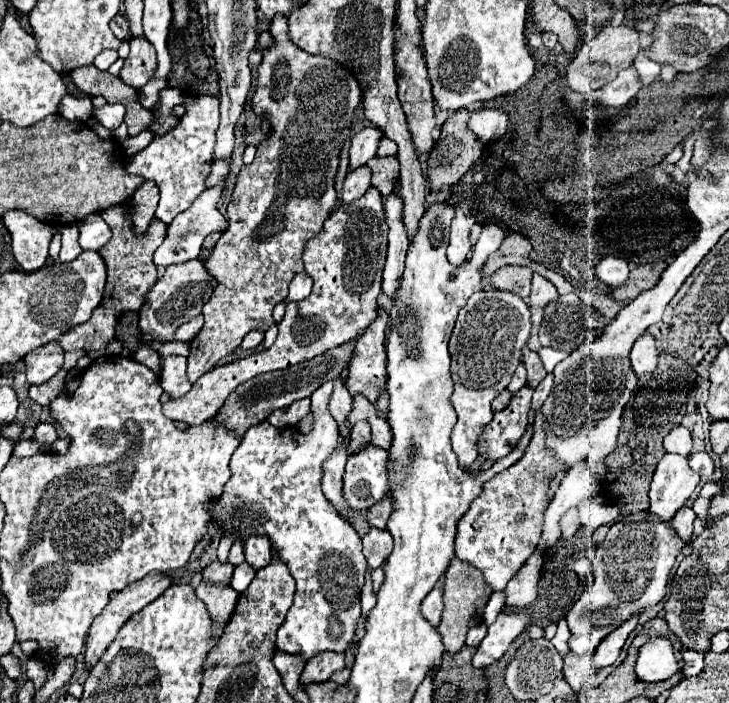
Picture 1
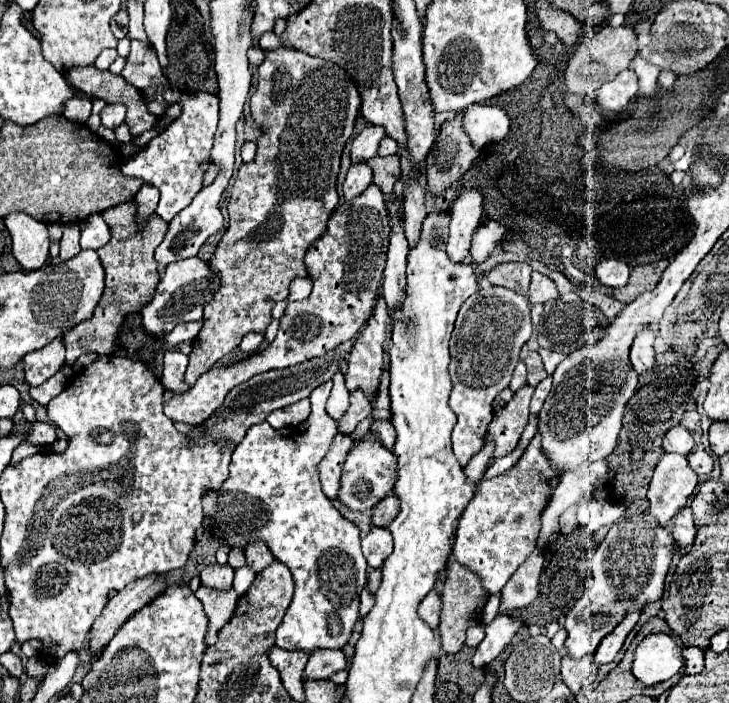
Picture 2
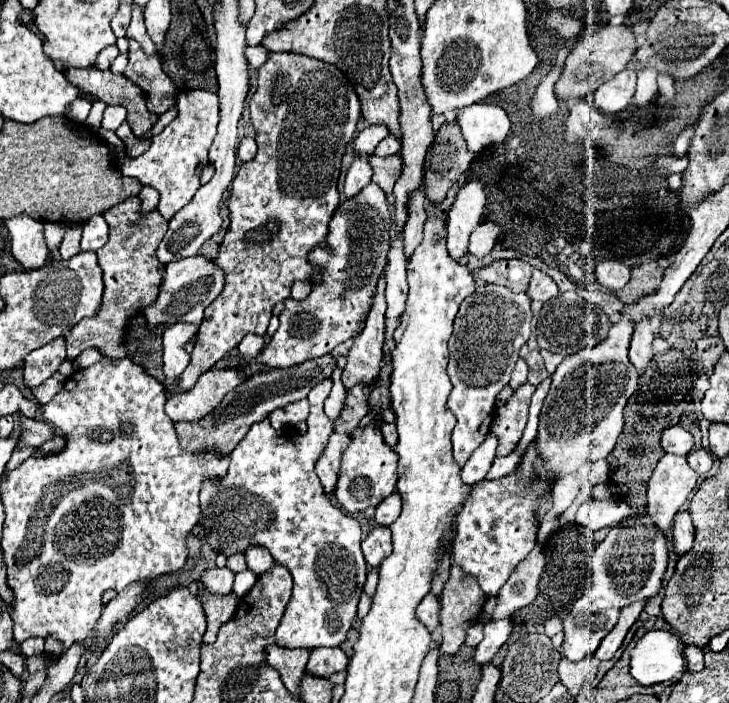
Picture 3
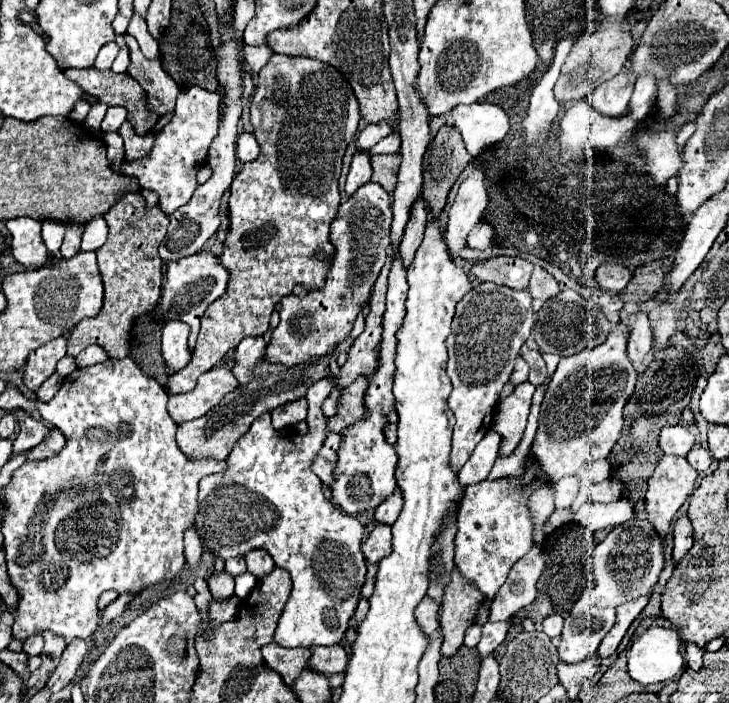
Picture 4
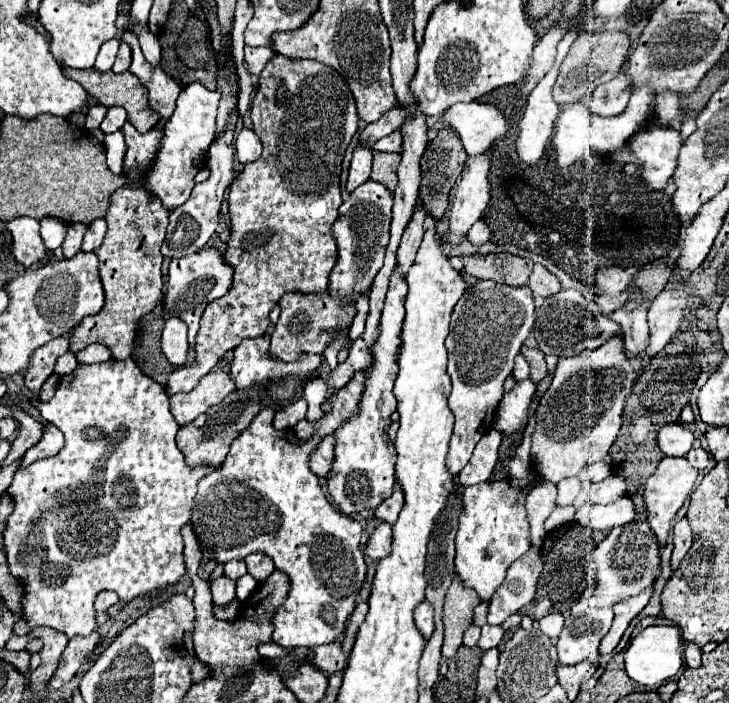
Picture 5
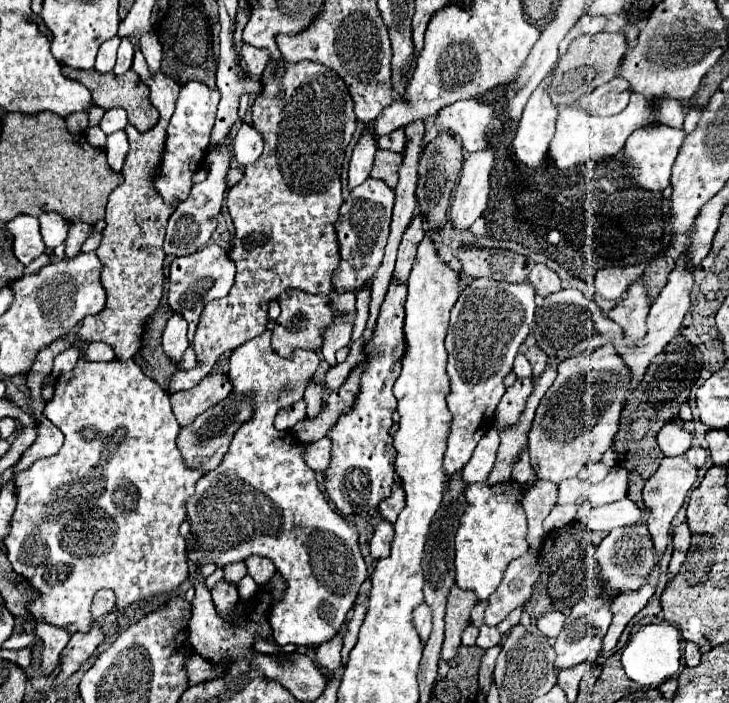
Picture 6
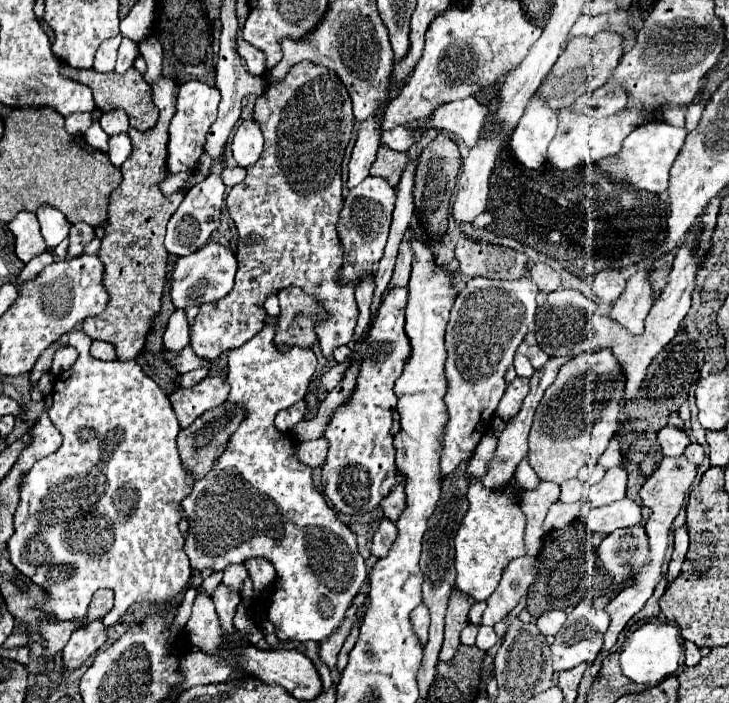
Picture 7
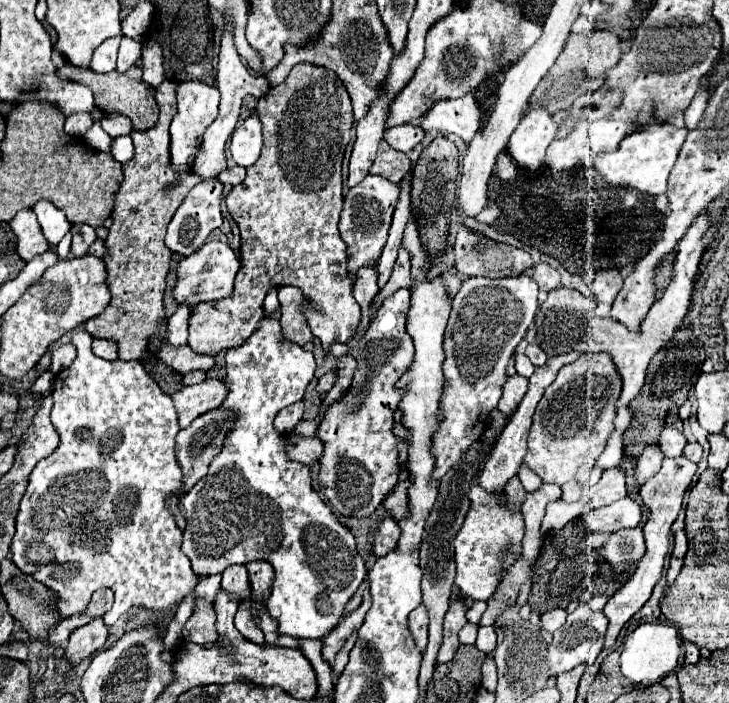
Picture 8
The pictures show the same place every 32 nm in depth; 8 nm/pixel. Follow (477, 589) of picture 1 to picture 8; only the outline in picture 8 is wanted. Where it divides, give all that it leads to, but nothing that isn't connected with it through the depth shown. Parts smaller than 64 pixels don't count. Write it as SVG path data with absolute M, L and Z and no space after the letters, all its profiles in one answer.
M452 596L450 608L448 608L446 618L444 618L444 642L442 642L442 648L438 652L438 662L448 662L448 660L454 658L454 652L460 646L458 632L468 622L466 610L468 610L466 600L460 598L460 596Z

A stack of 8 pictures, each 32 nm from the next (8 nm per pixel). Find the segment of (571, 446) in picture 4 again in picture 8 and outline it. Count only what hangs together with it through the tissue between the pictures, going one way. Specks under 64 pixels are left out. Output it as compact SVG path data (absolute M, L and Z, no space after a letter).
M608 352L582 354L578 360L562 366L556 382L546 388L534 412L524 464L530 466L542 482L562 486L572 480L582 464L596 460L604 452L606 440L614 430L620 392L622 376L618 378L618 370Z

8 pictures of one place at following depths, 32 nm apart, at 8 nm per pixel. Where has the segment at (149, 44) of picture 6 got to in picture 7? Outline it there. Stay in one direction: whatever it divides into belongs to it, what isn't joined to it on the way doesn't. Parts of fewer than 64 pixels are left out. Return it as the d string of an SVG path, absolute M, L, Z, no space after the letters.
M146 36L140 44L140 54L146 60L148 72L146 72L146 80L154 82L154 78L162 76L162 46L154 36Z

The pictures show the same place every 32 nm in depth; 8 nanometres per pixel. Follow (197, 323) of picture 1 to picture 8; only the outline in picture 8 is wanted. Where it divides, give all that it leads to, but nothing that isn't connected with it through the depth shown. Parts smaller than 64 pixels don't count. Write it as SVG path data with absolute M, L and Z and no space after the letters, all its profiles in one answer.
M178 306L178 310L170 316L168 320L168 330L166 330L166 342L174 348L184 346L188 342L188 306Z

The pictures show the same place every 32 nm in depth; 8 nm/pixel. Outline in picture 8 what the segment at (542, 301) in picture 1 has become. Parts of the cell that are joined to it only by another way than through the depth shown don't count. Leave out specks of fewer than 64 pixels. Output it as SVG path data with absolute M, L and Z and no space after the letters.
M536 264L532 268L532 278L536 280L536 284L540 286L540 290L556 290L560 288L560 274L556 268L548 266L548 264Z

